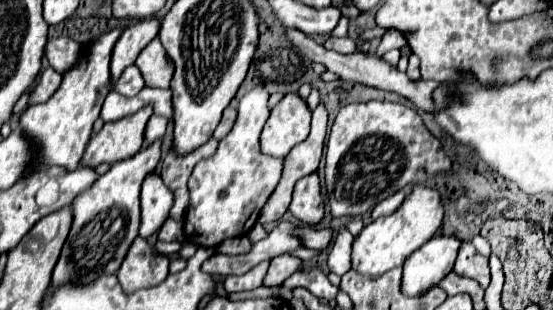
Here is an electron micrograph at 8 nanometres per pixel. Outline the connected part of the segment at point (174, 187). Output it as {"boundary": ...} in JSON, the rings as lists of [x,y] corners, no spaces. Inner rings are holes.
{"boundary":[[[211,138],[209,142],[205,142],[203,146],[199,146],[197,150],[185,154],[185,156],[179,156],[173,148],[165,156],[163,166],[161,166],[161,178],[175,196],[175,204],[171,208],[171,218],[173,220],[183,220],[185,218],[185,210],[189,206],[187,180],[189,180],[195,164],[209,158],[215,150],[217,150],[217,140]]]}

